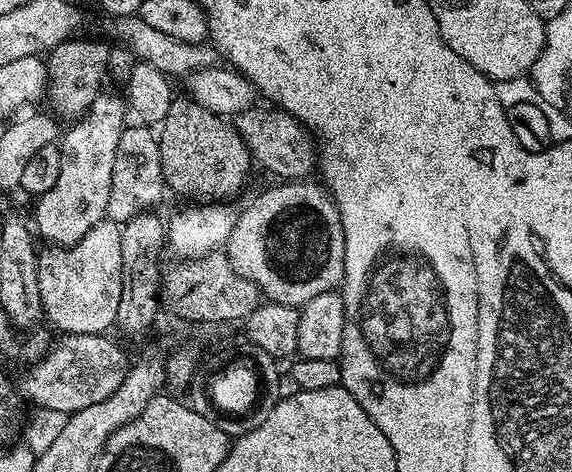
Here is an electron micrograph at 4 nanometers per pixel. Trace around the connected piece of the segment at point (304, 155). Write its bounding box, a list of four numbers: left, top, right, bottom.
[235,105,319,181]

